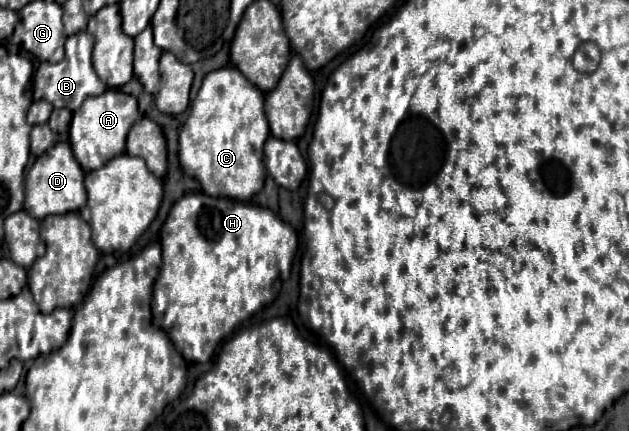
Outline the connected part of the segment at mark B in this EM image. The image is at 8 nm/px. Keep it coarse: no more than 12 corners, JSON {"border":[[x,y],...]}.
{"border":[[89,32],[69,36],[65,58],[41,62],[35,100],[77,110],[107,84],[93,72]]}

